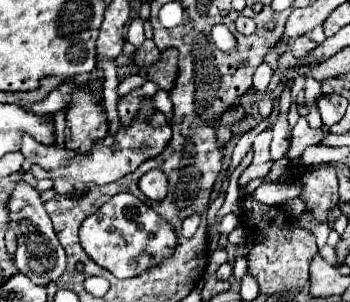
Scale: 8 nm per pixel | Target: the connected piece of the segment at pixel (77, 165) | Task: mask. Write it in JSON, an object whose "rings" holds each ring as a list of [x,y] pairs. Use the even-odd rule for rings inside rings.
{"rings":[[[143,98],[131,124],[127,124],[127,126],[121,124],[115,134],[109,132],[105,138],[97,140],[91,146],[91,150],[85,154],[67,150],[65,146],[61,146],[57,142],[45,146],[45,144],[29,138],[29,134],[25,134],[25,138],[21,140],[21,154],[25,156],[25,160],[29,164],[37,164],[49,174],[49,178],[55,182],[53,188],[57,194],[85,194],[97,186],[103,186],[103,184],[109,184],[109,182],[115,182],[115,180],[127,176],[139,164],[157,156],[167,146],[169,140],[171,140],[171,126],[169,126],[165,114],[151,110],[151,98]]]}

